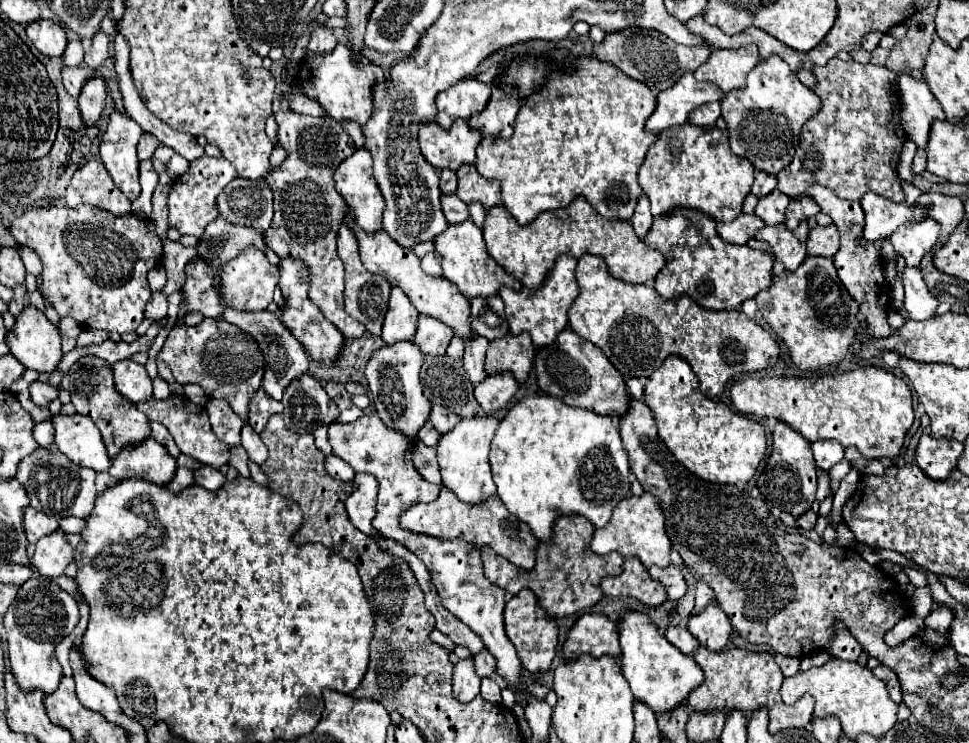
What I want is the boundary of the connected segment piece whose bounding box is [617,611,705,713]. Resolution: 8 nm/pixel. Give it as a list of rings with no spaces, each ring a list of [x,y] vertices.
[[[625,611],[625,617],[617,621],[617,633],[621,643],[621,669],[637,701],[647,703],[655,713],[669,711],[683,703],[691,689],[701,685],[703,671],[693,657],[679,653],[661,629],[643,611]]]

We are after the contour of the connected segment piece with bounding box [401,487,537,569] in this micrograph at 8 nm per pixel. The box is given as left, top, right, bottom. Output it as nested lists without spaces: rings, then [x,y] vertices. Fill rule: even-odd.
[[[441,487],[439,497],[431,503],[417,503],[409,507],[401,515],[401,527],[409,529],[413,533],[425,533],[439,539],[465,539],[475,543],[477,547],[489,545],[499,555],[507,557],[511,563],[523,569],[531,569],[535,565],[535,547],[537,539],[533,537],[533,531],[529,525],[521,523],[509,509],[499,501],[497,495],[487,497],[479,503],[465,503],[451,493],[451,489]]]

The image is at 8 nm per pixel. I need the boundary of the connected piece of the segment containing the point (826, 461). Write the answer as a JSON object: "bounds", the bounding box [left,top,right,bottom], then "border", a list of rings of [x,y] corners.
{"bounds":[813,441,845,471],"border":[[[815,441],[813,445],[813,455],[815,455],[815,461],[817,461],[817,467],[829,471],[835,463],[839,463],[843,459],[843,453],[845,453],[845,447],[837,441]]]}

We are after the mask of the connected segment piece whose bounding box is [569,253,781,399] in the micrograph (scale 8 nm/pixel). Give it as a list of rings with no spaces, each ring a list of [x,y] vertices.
[[[585,253],[575,269],[575,279],[579,283],[579,297],[573,301],[569,309],[569,323],[571,329],[577,331],[583,339],[589,339],[595,343],[607,359],[615,365],[615,369],[623,375],[631,377],[649,377],[655,369],[661,367],[667,355],[679,355],[683,357],[691,367],[693,373],[699,377],[699,389],[705,397],[713,399],[723,393],[725,383],[745,372],[765,371],[767,367],[773,367],[779,359],[779,343],[773,339],[771,333],[767,333],[761,325],[751,321],[743,311],[731,309],[731,311],[711,311],[697,305],[687,295],[675,297],[675,299],[663,299],[655,287],[651,285],[633,285],[625,283],[621,279],[615,279],[609,275],[605,259]]]

